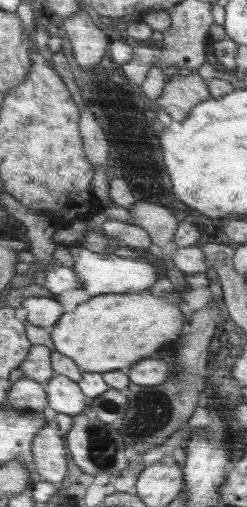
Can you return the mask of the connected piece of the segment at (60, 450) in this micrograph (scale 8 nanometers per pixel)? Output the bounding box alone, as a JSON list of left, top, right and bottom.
[32,421,68,485]

